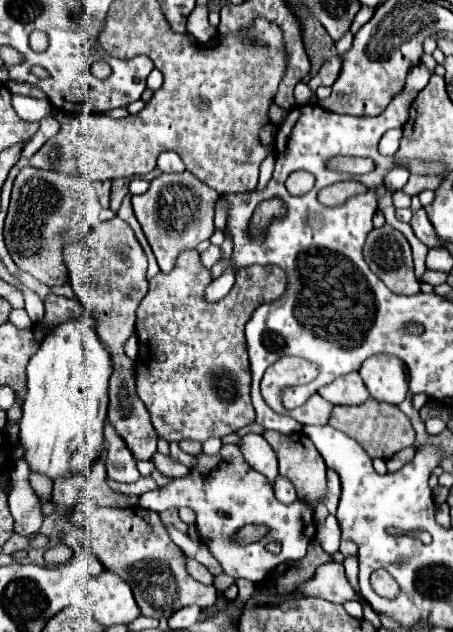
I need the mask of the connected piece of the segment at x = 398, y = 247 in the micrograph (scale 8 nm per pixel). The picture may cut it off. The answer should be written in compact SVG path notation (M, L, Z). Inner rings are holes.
M383 225L373 229L367 235L365 261L371 271L383 279L383 283L399 295L415 295L419 293L419 281L413 273L411 247L403 233L395 231L391 225Z

